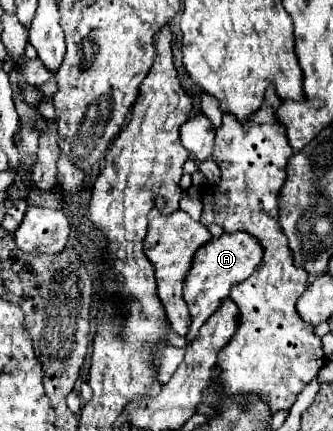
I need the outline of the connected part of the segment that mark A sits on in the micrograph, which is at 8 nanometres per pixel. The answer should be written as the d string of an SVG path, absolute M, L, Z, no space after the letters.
M247 231L223 233L221 237L211 239L203 247L197 249L193 267L191 267L191 271L187 275L187 283L185 283L185 301L187 301L189 313L191 313L191 327L185 337L187 341L197 337L199 327L205 323L205 319L209 319L211 313L217 311L221 299L225 299L229 295L231 287L235 287L237 283L247 279L247 275L251 275L251 271L255 271L261 261L263 261L263 245L259 243L259 239L255 239Z

